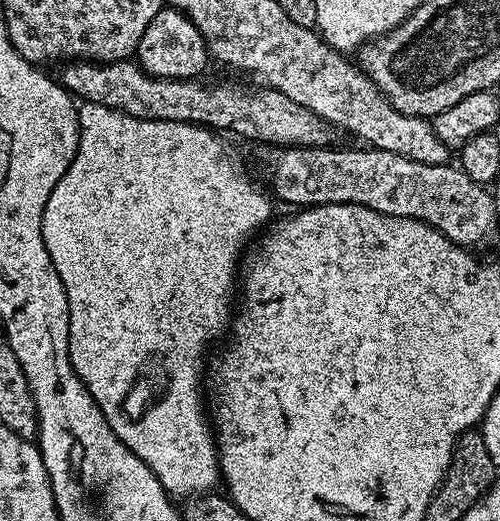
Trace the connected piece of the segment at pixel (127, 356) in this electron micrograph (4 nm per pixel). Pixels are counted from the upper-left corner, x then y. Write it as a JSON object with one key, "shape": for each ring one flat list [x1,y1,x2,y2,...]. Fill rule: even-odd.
{"shape":[[86,102,80,107,80,109,78,109,77,123,79,124,79,144,77,145,77,151,75,152,75,160,71,160,71,164,67,168,67,172,63,172,63,176,59,180,59,184,55,184,55,188,51,192,51,196,43,208,43,220,41,221,41,235,43,236,43,244,47,248,47,252,55,264,55,272,59,272,59,280,63,280,63,288,67,292,67,304,69,305,69,359,75,368,75,372,79,377,81,377,82,384,89,389,91,396,99,404,99,408,103,412,103,416,107,420,107,424,115,432,115,436,119,436,119,440,123,440,123,444,127,444,127,448,131,448,131,452,135,452,135,456,139,456,139,460,143,460,143,464,147,464,147,468,151,468,151,472,155,472,155,476,159,480,159,484,163,484,166,494,170,496,178,496,177,494,185,494,184,496,200,496,202,494,208,494,214,489,214,487,216,487,213,486,216,484,216,482,218,485,219,479,221,478,221,468,217,456,217,447,215,445,215,434,211,429,210,419,207,417,207,406,205,410,204,404,201,403,201,386,203,390,203,378,201,382,201,357,204,356,205,349,208,348,209,342,215,341,216,338,224,332,224,330,226,333,226,331,230,329,231,313,229,314,229,309,231,309,232,306,234,309,235,306,235,287,239,282,239,263,243,258,241,249,243,249,245,245,248,247,254,235,256,235,258,232,264,231,266,227,270,225,271,219,274,217,274,199,270,197,270,195,267,193,266,187,262,185,262,183,261,187,259,183,253,182,252,176,245,171,245,162,240,158,239,155,237,155,236,148,233,146,228,146,228,144,221,139,224,137,222,137,218,131,210,127,195,126,192,122,139,120,135,116,127,116,115,108,107,108,103,104,95,104,94,102],[144,370,146,376,149,377,149,383,147,383,145,386,145,402,147,405,149,405,149,407,142,412,141,418,128,418,128,416,121,411,121,405,128,400,129,393,136,388,137,377,139,377]]}

